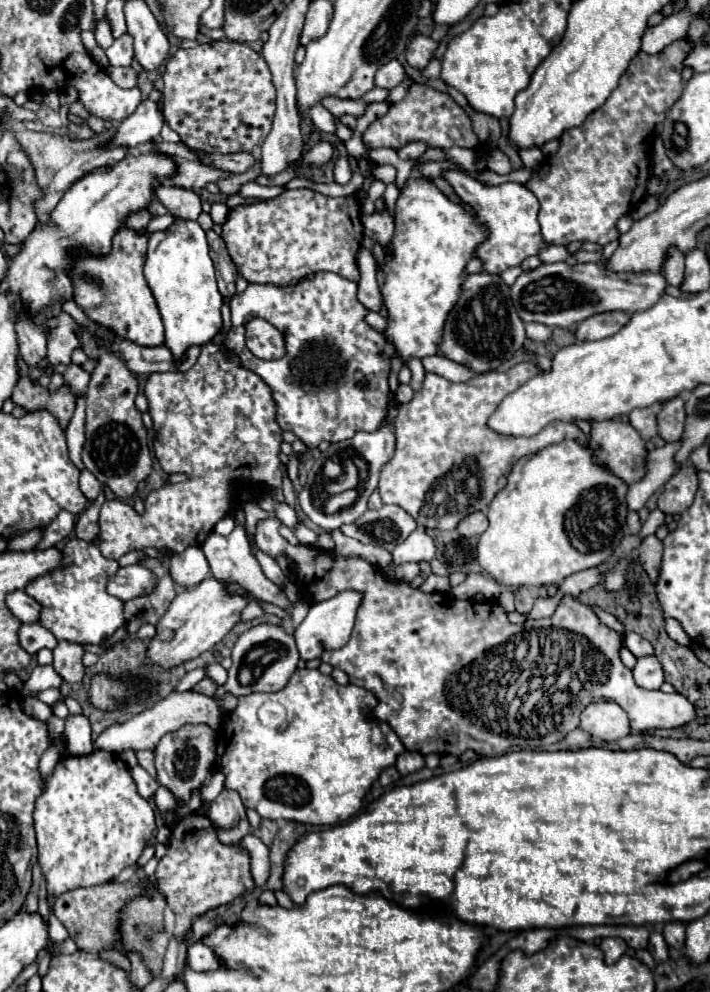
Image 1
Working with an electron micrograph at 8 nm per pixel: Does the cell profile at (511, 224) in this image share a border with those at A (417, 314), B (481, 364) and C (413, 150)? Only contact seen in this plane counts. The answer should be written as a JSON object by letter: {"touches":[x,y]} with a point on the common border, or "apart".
{"A":{"touches":[480,223]},"B":{"touches":[489,273]},"C":"apart"}

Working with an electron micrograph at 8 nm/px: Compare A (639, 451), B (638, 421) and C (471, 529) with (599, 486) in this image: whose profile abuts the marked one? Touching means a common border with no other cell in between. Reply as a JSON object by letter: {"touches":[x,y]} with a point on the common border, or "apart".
{"A":{"touches":[604,468]},"B":"apart","C":{"touches":[487,525]}}

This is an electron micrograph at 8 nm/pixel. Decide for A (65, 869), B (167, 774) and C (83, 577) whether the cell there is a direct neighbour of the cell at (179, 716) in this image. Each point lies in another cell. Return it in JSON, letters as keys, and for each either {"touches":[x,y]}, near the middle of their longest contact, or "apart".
{"A":{"touches":[108,751]},"B":{"touches":[181,727]},"C":"apart"}

